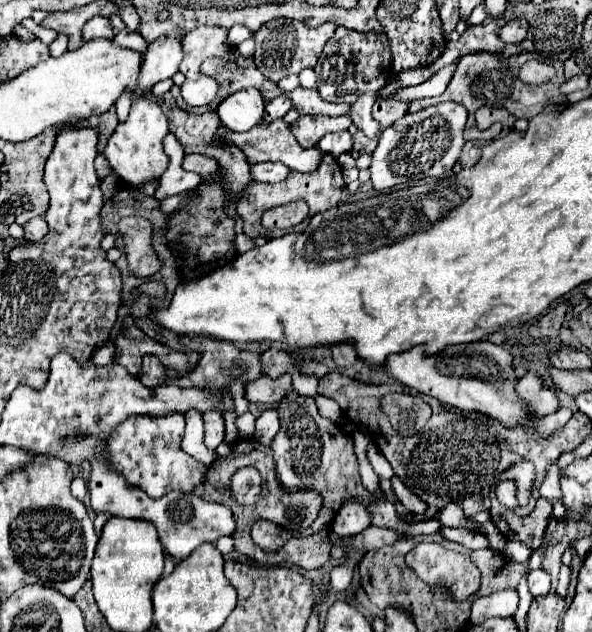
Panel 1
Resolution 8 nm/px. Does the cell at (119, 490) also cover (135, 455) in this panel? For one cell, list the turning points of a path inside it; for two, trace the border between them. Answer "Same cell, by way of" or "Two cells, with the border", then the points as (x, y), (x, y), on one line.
Two cells, with the border (105, 446), (105, 456), (110, 469), (113, 469), (118, 475), (122, 475), (123, 480), (141, 489), (150, 497), (154, 499), (159, 499), (160, 497)

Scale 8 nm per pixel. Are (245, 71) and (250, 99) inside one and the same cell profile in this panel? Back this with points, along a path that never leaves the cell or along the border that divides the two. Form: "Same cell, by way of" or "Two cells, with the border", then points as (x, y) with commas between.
Two cells, with the border (222, 99), (236, 91), (256, 88), (261, 93), (262, 99), (266, 104)

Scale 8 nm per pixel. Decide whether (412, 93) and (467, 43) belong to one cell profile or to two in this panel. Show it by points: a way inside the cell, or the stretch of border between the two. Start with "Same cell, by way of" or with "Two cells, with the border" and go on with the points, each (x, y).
Two cells, with the border (430, 75), (436, 73), (436, 71), (439, 71), (440, 69), (442, 69), (442, 67), (454, 64), (458, 60)

